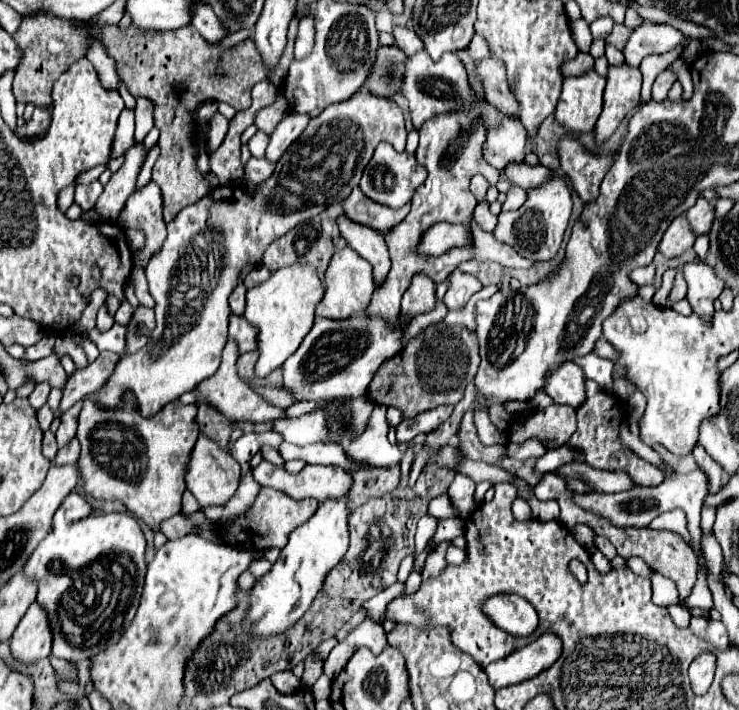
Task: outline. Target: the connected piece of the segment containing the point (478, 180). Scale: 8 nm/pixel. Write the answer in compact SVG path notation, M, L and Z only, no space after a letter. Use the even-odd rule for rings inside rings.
M480 174L475 175L471 179L470 190L479 203L484 202L484 197L489 187L487 180Z

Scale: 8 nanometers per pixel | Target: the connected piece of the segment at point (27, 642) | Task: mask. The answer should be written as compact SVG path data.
M34 601L26 615L22 617L20 625L16 627L12 641L12 655L22 663L36 663L40 659L50 657L52 653L52 633L46 611L38 601Z

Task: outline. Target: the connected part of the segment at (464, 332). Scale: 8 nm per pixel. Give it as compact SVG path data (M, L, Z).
M440 321L412 337L394 359L382 365L382 371L372 379L366 397L370 397L374 405L398 407L404 417L416 417L438 405L456 405L462 399L466 385L474 381L478 363L478 339L474 333L462 325L448 329L448 325Z

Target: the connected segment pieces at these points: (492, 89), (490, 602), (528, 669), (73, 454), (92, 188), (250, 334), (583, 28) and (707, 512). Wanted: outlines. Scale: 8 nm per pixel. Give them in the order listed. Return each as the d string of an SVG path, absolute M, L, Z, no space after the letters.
M488 57L476 63L476 71L482 79L486 101L498 105L498 111L506 113L506 117L518 117L518 101L510 91L510 85L506 81L506 67L502 65L502 61L498 61L496 57Z
M494 595L482 603L482 613L510 635L530 635L538 627L538 615L518 595Z
M544 633L530 645L524 645L522 649L516 649L504 659L498 659L490 663L484 671L488 675L488 683L494 689L510 687L522 681L528 681L530 677L536 677L562 653L562 641L558 641L558 635Z
M74 437L72 441L68 441L66 447L62 447L54 459L56 465L70 465L70 463L76 463L80 457L80 445L78 445L78 439Z
M92 181L90 185L76 185L74 203L80 205L84 211L88 211L94 207L94 201L100 197L100 193L102 193L100 181Z
M232 315L230 317L230 337L238 341L240 353L256 349L258 331L254 329L254 325L248 325L248 321L242 315Z
M578 19L578 21L570 21L570 31L572 31L572 39L578 47L578 51L588 53L590 45L592 45L592 35L590 35L590 27L586 21Z
M702 507L702 531L712 533L712 525L714 525L714 517L716 517L716 509L714 507Z

